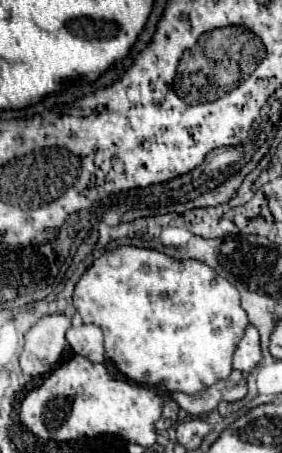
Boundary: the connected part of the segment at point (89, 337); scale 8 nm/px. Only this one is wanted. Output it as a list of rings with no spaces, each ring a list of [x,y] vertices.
[[[94,324],[72,326],[66,332],[66,340],[76,354],[86,356],[92,362],[104,362],[104,342],[102,342],[102,330],[98,326]]]

